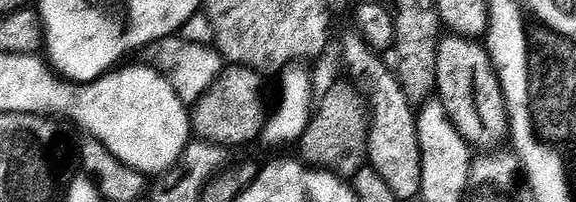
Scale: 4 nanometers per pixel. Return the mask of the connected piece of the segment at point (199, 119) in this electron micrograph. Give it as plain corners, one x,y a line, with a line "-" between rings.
227,66
221,78
210,87
208,93
192,107
192,131
199,140
208,143
221,143
227,148
242,147
245,143
261,140
262,131
266,127
268,107
262,104
263,76
247,67

